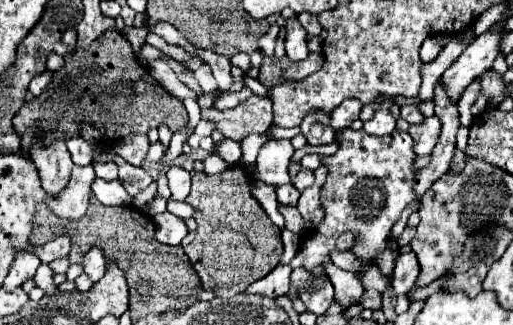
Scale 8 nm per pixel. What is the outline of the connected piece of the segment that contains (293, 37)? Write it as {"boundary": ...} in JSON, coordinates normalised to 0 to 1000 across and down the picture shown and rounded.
{"boundary":[[[579,58],[559,65],[559,120],[556,120],[556,169],[567,188],[591,188],[602,157],[598,157],[598,102],[591,102],[591,83],[583,83]]]}

